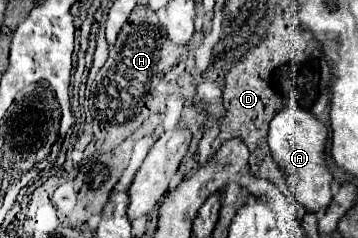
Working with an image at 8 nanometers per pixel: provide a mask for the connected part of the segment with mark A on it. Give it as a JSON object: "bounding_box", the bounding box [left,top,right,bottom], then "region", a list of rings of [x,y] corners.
{"bounding_box":[269,86,331,214],"region":[[[295,86],[289,90],[289,96],[283,100],[283,110],[271,120],[269,124],[269,148],[275,164],[285,174],[287,184],[295,192],[297,202],[307,214],[317,214],[319,210],[327,208],[331,202],[331,174],[325,162],[325,142],[327,142],[327,128],[321,124],[310,111],[302,108]]]}

